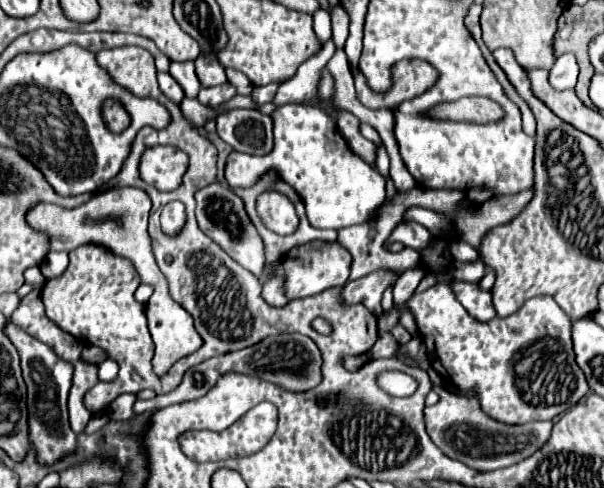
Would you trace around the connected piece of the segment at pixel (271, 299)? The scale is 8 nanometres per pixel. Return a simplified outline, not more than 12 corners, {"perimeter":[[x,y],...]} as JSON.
{"perimeter":[[281,278],[263,284],[263,298],[271,306],[287,306]]}

